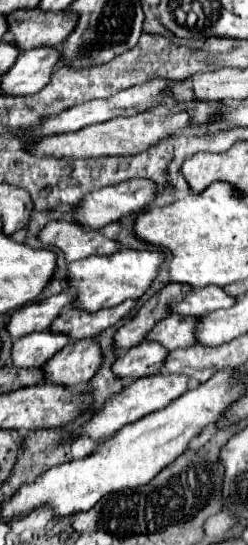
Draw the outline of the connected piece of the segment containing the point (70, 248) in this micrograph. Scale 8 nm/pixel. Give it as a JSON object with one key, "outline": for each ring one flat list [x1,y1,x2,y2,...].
{"outline":[[50,221,38,233,38,239,44,245,58,247,64,253,66,263,86,259,92,255,106,257,122,249,120,243,116,243,114,239,106,239,104,235,100,235,100,231,84,229,82,225,72,221]]}

